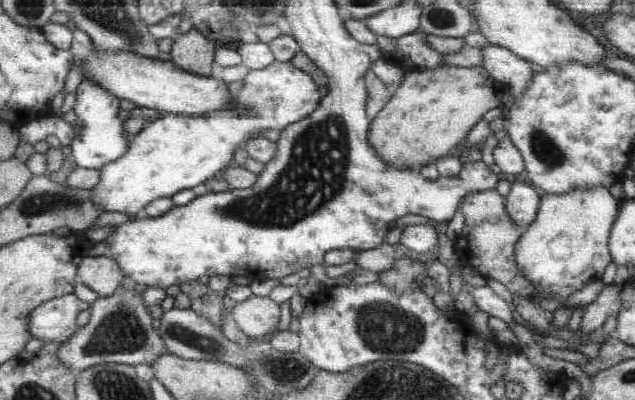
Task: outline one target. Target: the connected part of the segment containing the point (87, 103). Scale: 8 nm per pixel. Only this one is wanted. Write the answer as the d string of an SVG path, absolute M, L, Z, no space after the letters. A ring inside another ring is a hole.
M84 79L79 84L75 96L77 96L77 101L73 105L73 110L83 122L83 130L70 144L72 157L76 167L83 166L85 169L99 170L103 165L119 159L127 151L127 145L129 145L127 134L123 132L124 121L117 114L120 99L89 79Z

